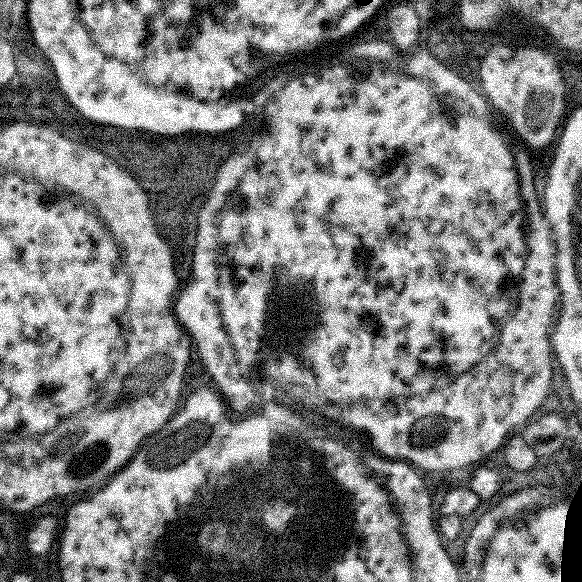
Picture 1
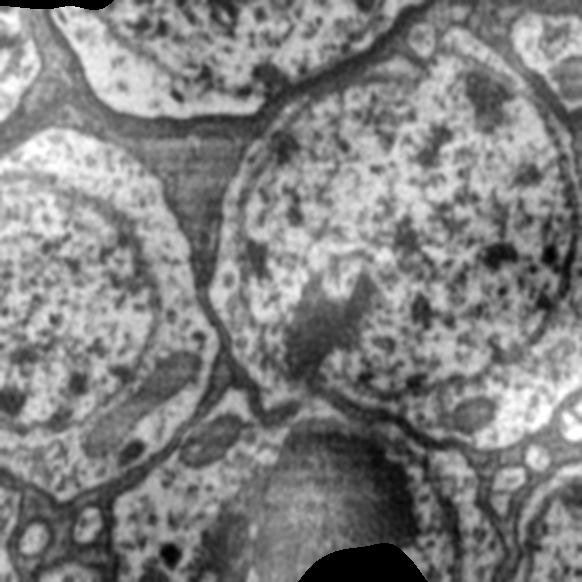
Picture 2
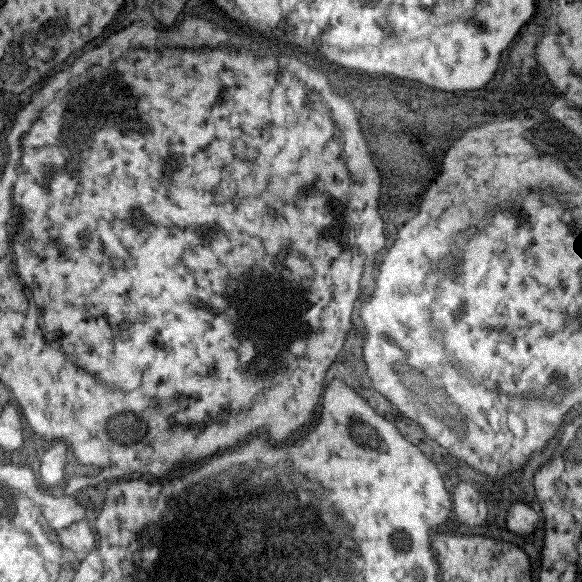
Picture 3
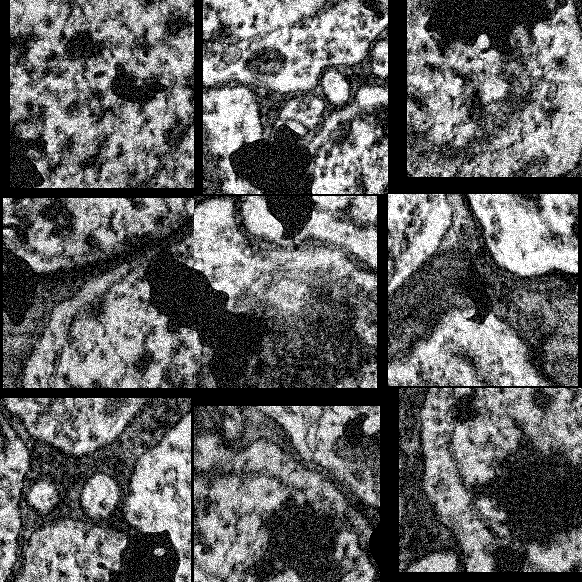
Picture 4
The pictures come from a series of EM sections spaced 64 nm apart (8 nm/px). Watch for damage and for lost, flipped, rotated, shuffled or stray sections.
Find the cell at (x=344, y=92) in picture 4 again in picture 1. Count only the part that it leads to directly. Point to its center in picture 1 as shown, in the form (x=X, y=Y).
(x=487, y=483)

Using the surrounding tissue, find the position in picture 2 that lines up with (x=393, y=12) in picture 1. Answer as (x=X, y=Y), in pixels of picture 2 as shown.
(x=414, y=32)

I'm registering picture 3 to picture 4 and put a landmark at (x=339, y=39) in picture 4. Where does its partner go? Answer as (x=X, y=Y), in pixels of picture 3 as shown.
(x=53, y=399)

